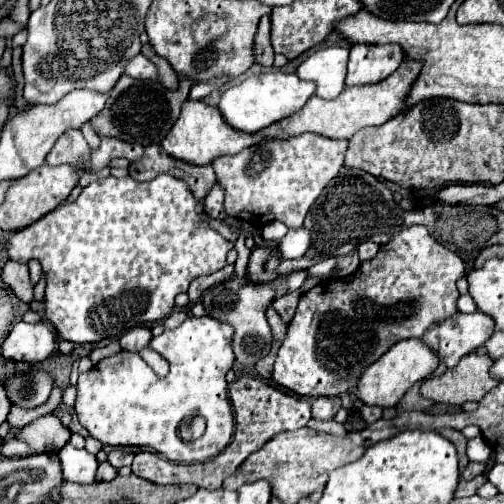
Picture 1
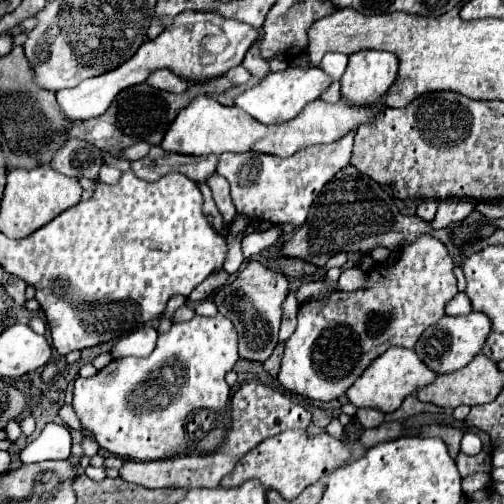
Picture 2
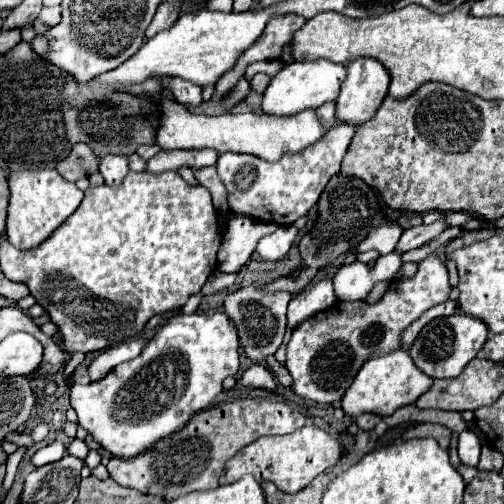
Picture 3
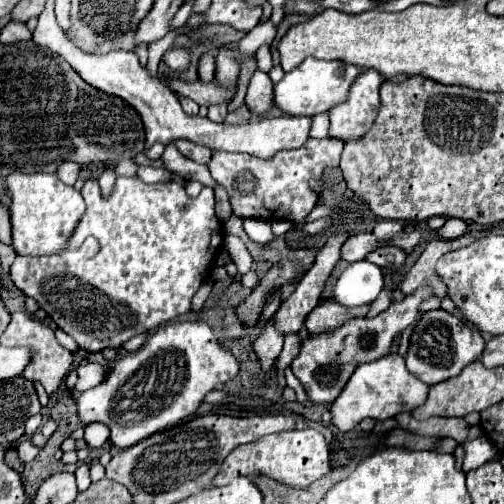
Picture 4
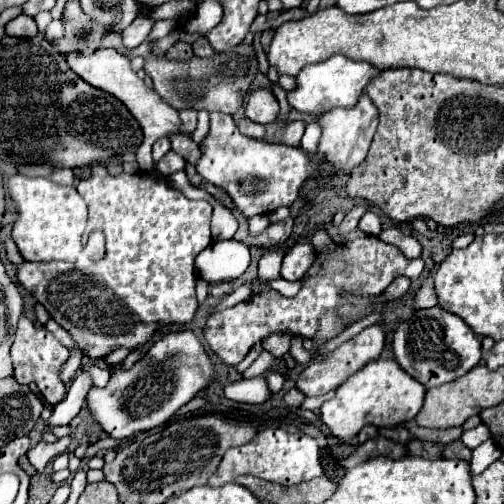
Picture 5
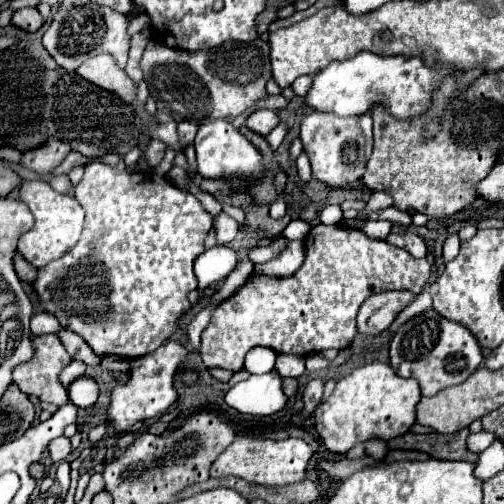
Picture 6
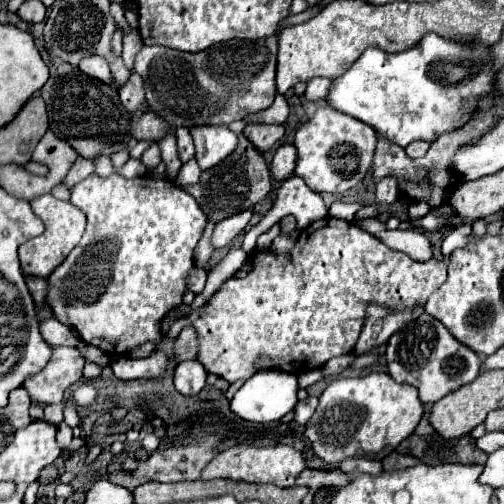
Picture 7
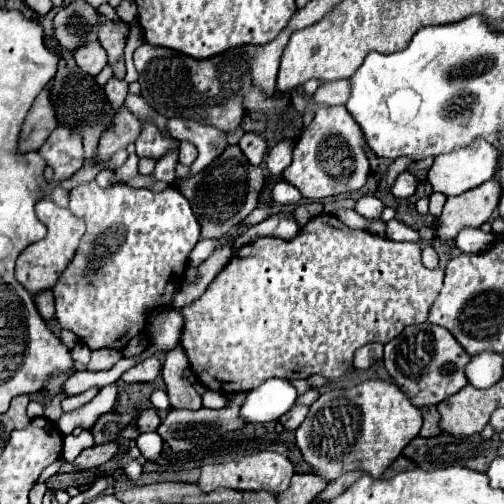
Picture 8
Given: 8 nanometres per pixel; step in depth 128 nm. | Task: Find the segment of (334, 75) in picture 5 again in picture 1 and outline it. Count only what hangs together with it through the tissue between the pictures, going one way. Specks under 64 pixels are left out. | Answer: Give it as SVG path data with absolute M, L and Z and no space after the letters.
M264 72L246 78L244 82L230 86L222 92L218 110L228 126L232 126L238 132L258 132L272 122L278 122L296 110L300 110L306 100L314 94L314 84L300 80L296 74L284 74L284 72Z

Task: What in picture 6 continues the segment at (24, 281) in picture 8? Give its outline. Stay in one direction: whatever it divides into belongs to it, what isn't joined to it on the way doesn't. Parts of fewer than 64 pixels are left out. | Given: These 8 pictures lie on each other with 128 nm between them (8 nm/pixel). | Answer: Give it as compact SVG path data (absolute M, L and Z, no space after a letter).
M24 180L20 186L20 200L32 210L36 220L32 230L24 232L18 238L18 252L32 266L42 268L48 262L62 258L66 252L70 252L76 246L76 242L80 240L82 224L84 224L84 208L74 196L52 190L52 186L44 180Z

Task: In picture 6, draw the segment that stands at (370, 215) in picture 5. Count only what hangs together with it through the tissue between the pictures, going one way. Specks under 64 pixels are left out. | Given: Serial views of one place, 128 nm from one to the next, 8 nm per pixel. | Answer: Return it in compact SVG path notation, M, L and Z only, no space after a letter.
M366 220L364 224L362 224L362 232L364 234L368 234L370 238L378 238L378 240L384 240L386 236L388 236L388 232L390 232L390 222L384 222L384 220Z

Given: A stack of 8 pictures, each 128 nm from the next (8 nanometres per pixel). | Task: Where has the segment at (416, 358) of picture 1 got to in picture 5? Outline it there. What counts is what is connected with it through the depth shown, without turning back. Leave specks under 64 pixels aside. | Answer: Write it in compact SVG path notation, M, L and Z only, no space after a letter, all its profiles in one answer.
M378 358L358 372L354 372L338 390L336 396L322 404L322 422L330 428L334 436L338 436L342 442L348 442L352 436L360 432L360 428L368 422L378 428L382 426L394 426L402 424L406 420L412 420L424 402L426 388L408 376L396 360Z

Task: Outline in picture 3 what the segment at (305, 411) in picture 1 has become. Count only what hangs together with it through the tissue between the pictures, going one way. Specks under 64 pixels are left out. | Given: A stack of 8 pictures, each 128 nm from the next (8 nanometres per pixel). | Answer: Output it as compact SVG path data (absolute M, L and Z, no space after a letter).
M236 398L232 402L216 404L198 412L188 426L174 432L170 438L160 440L146 454L136 458L110 458L110 478L126 488L134 488L146 494L158 494L166 500L180 498L194 490L218 488L218 480L226 462L244 446L256 442L268 434L288 434L306 424L306 416L292 410L284 402L268 398Z

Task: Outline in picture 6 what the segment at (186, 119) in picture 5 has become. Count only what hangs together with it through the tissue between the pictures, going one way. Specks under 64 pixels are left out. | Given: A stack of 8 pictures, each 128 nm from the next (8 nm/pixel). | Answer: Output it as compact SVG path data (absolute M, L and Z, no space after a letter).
M184 120L184 122L178 124L178 136L180 136L180 142L182 142L184 146L188 146L190 142L194 142L196 132L198 132L198 124L196 124L196 122Z

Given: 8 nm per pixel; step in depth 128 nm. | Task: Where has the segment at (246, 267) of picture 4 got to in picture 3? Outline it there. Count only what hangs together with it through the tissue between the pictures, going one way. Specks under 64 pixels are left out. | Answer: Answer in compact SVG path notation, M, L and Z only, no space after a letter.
M214 270L214 272L210 274L210 278L206 280L204 288L200 290L200 294L202 294L202 296L208 296L216 292L220 292L220 290L230 288L230 286L232 286L236 281L237 275L238 272L227 274L220 272L220 270Z

